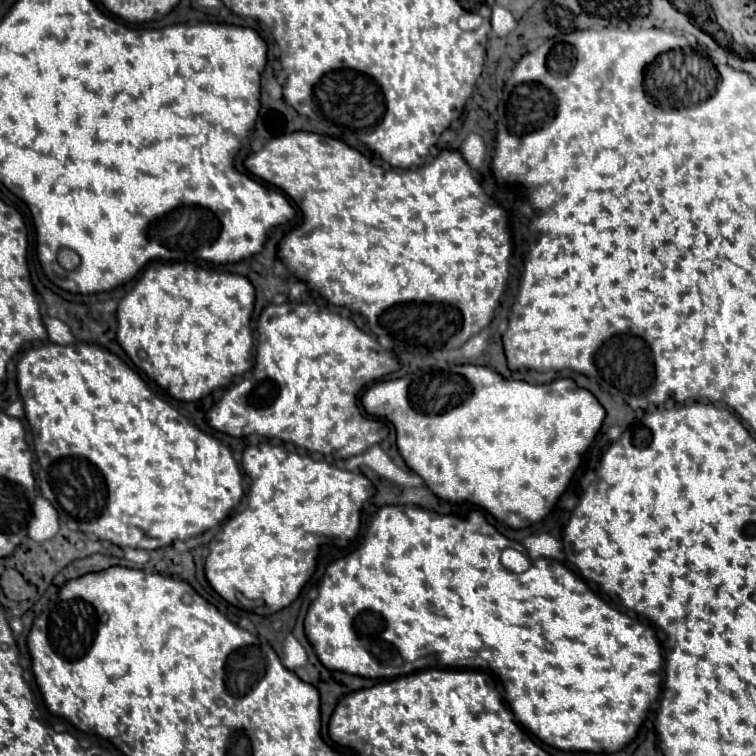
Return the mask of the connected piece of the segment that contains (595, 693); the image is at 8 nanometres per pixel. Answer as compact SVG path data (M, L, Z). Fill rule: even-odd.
M383 506L383 508L375 514L375 518L371 520L371 524L369 524L369 528L367 528L367 532L365 532L363 542L361 542L355 550L351 550L349 556L343 556L343 558L331 562L331 564L327 566L327 572L325 572L323 582L321 582L321 586L319 586L319 596L317 596L315 602L311 604L311 608L309 608L309 612L307 612L307 618L305 618L305 634L307 634L309 642L313 644L317 656L319 656L319 660L323 662L325 668L329 668L329 670L339 670L339 672L347 672L347 674L357 674L357 676L363 676L363 678L397 678L397 676L411 674L411 672L415 672L415 670L423 670L423 668L427 668L427 666L429 666L429 668L473 668L473 670L483 670L483 672L497 674L497 676L501 678L501 682L503 682L505 698L507 698L507 702L509 702L513 714L517 716L517 720L519 720L529 732L533 732L539 740L543 740L545 744L549 744L549 746L553 746L553 748L559 748L559 750L565 750L565 752L579 752L579 754L613 754L613 752L623 750L623 748L637 736L637 732L639 732L643 720L647 718L647 712L651 710L651 704L655 704L657 698L659 698L661 676L663 676L663 654L661 654L661 644L659 644L659 640L657 640L655 630L651 628L651 624L643 624L639 618L635 618L635 616L631 616L631 614L627 614L627 612L621 612L621 610L613 608L607 600L603 600L599 594L595 594L579 576L575 576L575 572L571 572L567 566L563 566L561 562L557 562L557 560L553 560L553 558L537 558L537 560L531 564L531 568L525 570L525 572L521 572L521 574L515 574L515 572L507 570L507 568L499 562L499 556L501 556L501 552L503 552L505 548L517 548L517 550L521 550L523 554L527 554L527 550L525 550L523 544L513 542L513 540L505 538L503 534L499 534L497 528L485 520L485 516L483 516L481 510L471 510L467 516L457 516L457 514L437 514L437 512L433 512L433 510L423 510L423 508L417 508L417 506Z

